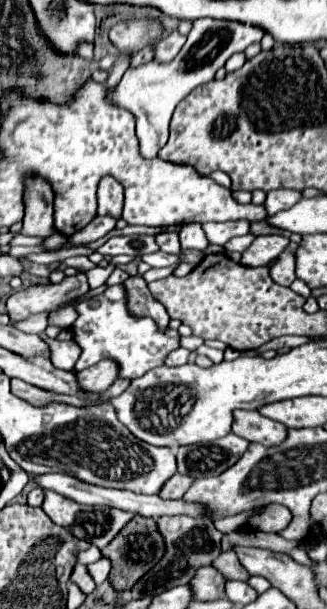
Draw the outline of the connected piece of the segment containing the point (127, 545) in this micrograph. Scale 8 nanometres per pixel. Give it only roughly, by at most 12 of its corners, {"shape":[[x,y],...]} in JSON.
{"shape":[[136,515],[102,555],[122,593],[164,555],[156,521]]}

